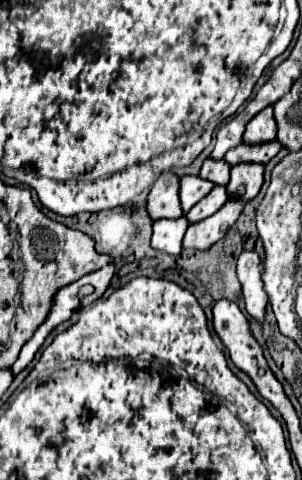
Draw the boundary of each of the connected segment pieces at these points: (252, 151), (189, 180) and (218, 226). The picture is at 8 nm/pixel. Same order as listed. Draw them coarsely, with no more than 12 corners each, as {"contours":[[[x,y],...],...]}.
{"contours":[[[277,141],[237,145],[223,157],[239,163],[269,163],[281,151]],[[195,175],[179,179],[179,199],[187,213],[213,183]],[[241,199],[189,225],[183,247],[205,251],[235,225]]]}

